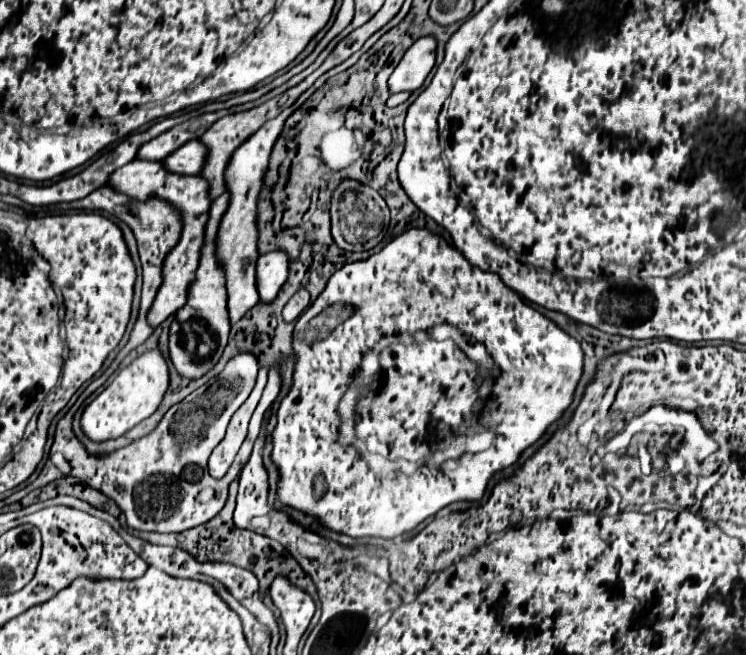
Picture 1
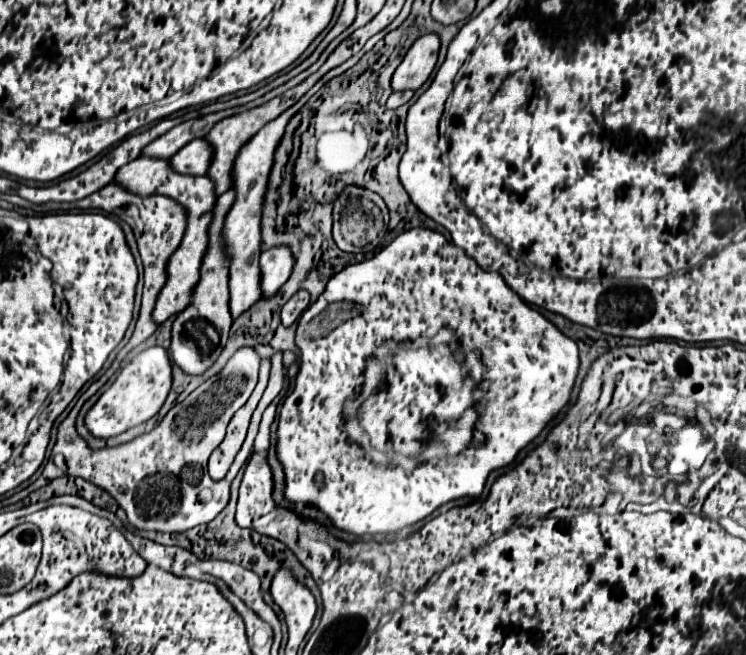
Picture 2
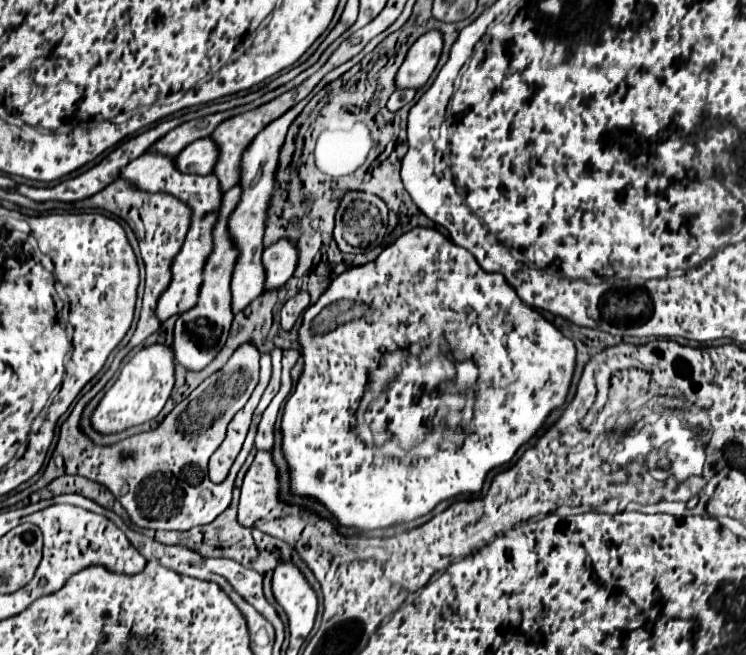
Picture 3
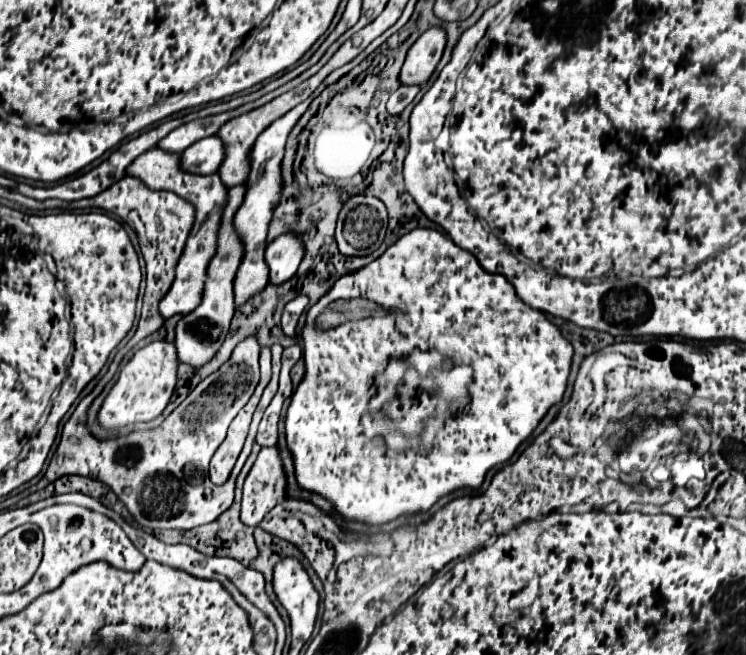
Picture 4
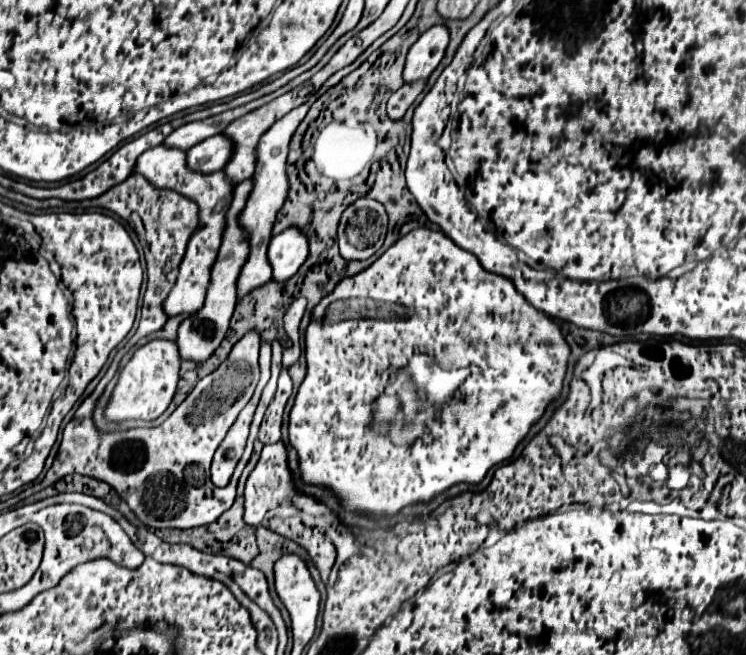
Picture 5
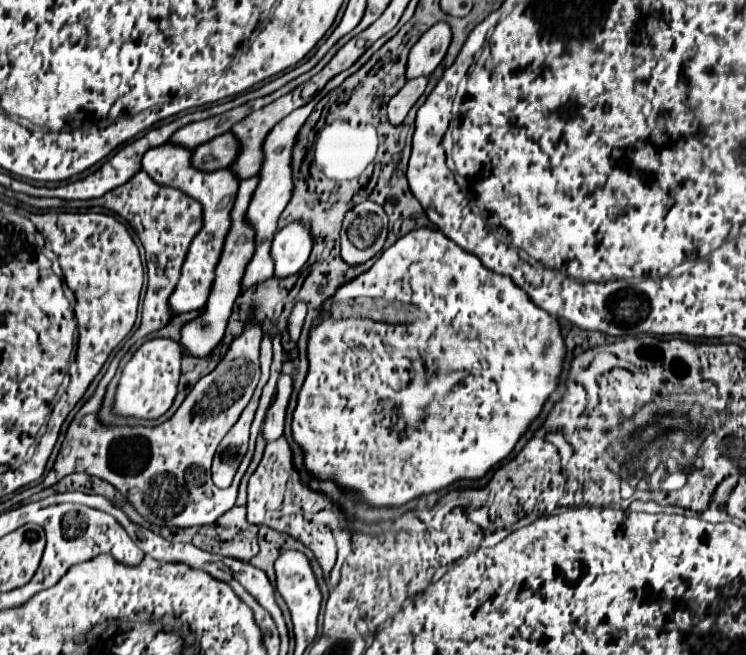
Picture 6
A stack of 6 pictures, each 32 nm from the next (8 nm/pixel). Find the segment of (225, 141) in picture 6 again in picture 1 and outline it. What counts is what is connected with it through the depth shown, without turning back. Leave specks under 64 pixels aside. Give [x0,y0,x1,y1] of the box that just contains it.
[164,140,208,174]

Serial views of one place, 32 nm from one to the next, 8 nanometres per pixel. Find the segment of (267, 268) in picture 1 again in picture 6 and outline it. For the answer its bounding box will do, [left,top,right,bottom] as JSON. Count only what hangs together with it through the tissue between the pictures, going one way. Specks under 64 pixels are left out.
[272,220,312,276]

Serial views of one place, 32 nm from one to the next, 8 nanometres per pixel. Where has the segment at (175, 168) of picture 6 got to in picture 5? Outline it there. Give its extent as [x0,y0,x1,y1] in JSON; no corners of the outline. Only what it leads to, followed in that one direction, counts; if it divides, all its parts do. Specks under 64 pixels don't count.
[136,146,236,316]

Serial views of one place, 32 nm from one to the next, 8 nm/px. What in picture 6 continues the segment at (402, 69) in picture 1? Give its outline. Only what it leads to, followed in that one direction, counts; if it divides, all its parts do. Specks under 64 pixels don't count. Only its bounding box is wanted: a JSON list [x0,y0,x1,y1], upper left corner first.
[406,20,452,80]

